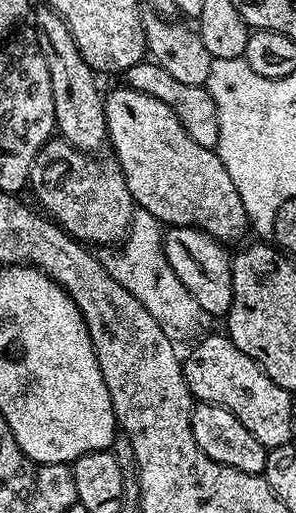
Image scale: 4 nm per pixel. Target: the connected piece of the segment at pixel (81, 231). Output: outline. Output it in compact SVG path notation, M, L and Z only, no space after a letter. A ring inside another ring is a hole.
M46 141L31 168L29 189L35 192L39 200L38 208L69 236L92 246L115 247L131 229L131 220L137 206L131 198L118 161L95 160L99 159L75 149L68 141Z

